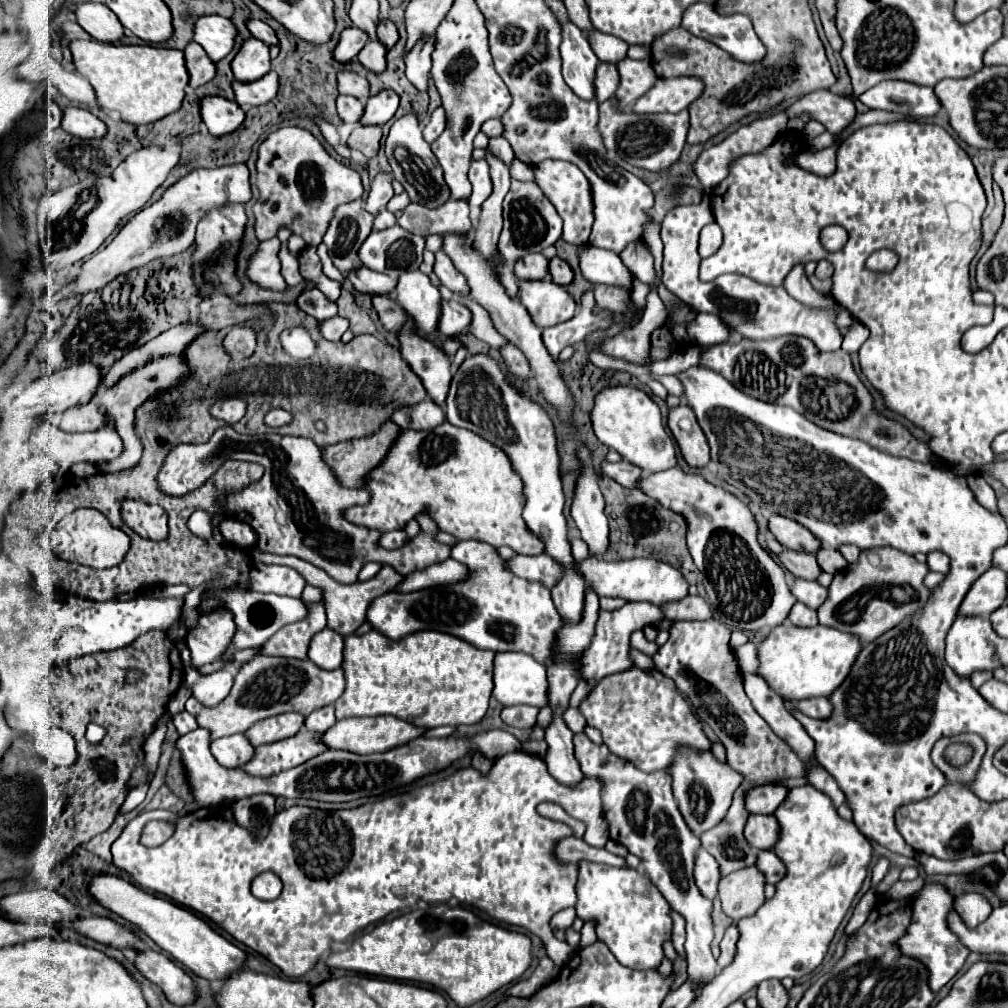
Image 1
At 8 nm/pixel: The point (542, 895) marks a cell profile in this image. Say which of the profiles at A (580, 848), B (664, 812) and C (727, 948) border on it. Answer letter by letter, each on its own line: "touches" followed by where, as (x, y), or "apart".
A: touches (558, 857)
B: touches (602, 801)
C: apart

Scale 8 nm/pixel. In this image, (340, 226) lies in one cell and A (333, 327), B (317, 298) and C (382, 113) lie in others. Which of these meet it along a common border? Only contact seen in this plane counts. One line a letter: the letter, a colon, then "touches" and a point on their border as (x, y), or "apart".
A: apart
B: apart
C: apart

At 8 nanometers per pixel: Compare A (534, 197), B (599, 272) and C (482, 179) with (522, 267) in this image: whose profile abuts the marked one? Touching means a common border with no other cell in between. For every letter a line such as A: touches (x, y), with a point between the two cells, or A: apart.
A: touches (526, 255)
B: apart
C: apart

